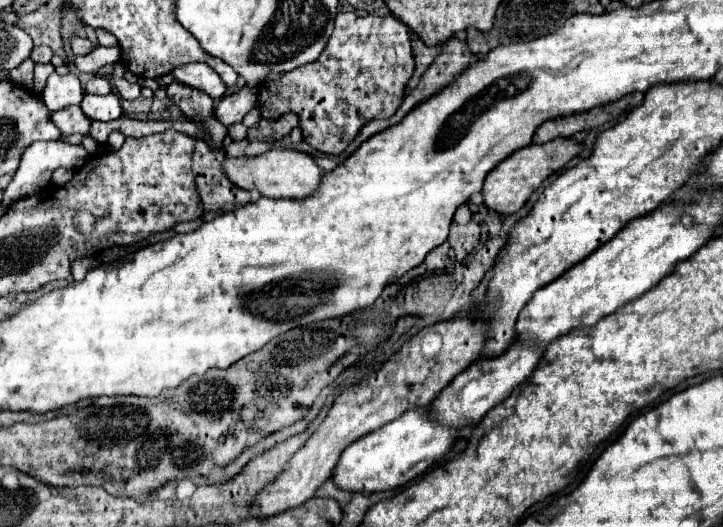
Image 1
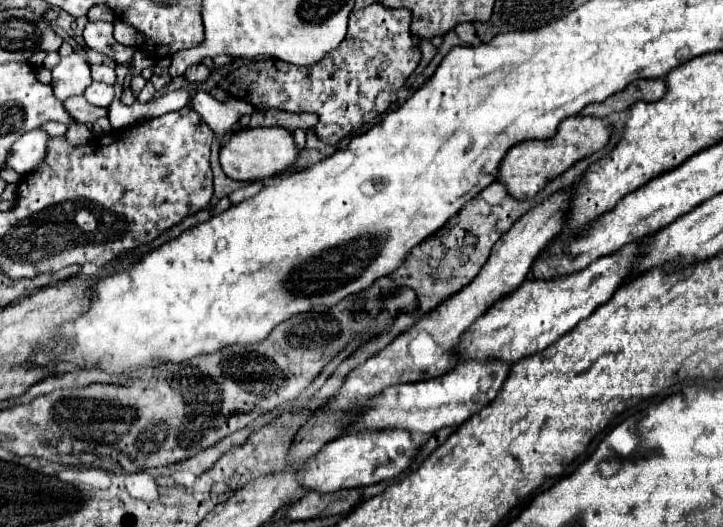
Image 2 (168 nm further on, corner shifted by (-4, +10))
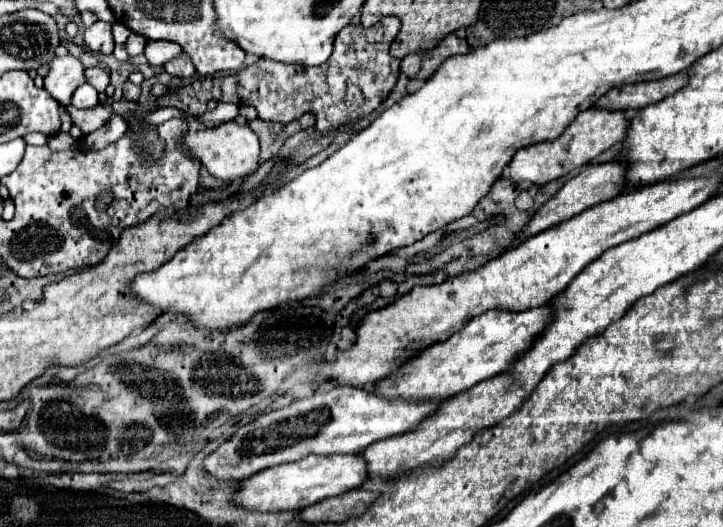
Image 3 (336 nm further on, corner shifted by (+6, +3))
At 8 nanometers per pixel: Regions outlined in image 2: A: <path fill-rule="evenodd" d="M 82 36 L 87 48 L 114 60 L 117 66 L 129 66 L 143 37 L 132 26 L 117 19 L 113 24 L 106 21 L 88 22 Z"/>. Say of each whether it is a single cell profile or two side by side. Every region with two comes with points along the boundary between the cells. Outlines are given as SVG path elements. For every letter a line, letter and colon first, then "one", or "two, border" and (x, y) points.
A: two, border (113, 24), (113, 37), (124, 45), (137, 48)

